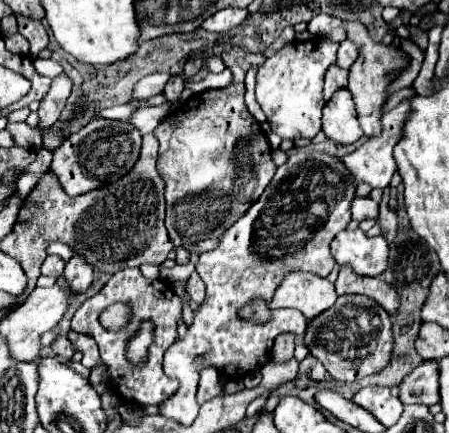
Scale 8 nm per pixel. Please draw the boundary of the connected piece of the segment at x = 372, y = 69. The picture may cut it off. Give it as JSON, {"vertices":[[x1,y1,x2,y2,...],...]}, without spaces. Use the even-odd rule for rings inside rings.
{"vertices":[[344,21,342,27,346,29,348,39,358,45,358,59,350,67,348,89,354,95,360,127,364,129,364,135,372,137,372,135,380,133,380,107,386,101,386,87,390,85,388,73,390,71,404,71,406,69,404,53,398,47,388,47,388,45,382,45,382,43,374,43,370,39,370,35,368,35,366,25,362,25,360,21]]}

